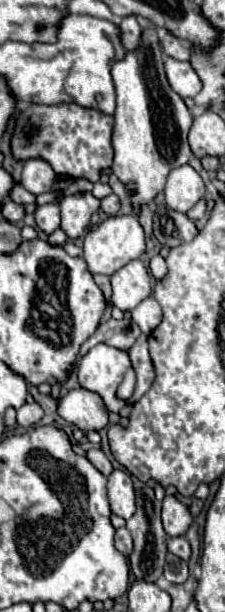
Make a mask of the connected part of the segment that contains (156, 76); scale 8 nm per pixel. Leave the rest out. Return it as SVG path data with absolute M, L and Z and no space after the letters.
M139 18L143 26L141 50L127 52L123 60L117 60L111 68L115 90L117 90L117 110L113 114L113 174L131 188L131 204L141 210L145 204L153 202L157 194L163 192L167 174L173 168L187 164L191 150L187 144L187 132L193 124L193 116L187 110L183 98L169 86L163 70L163 52L159 46L159 36L155 26Z

